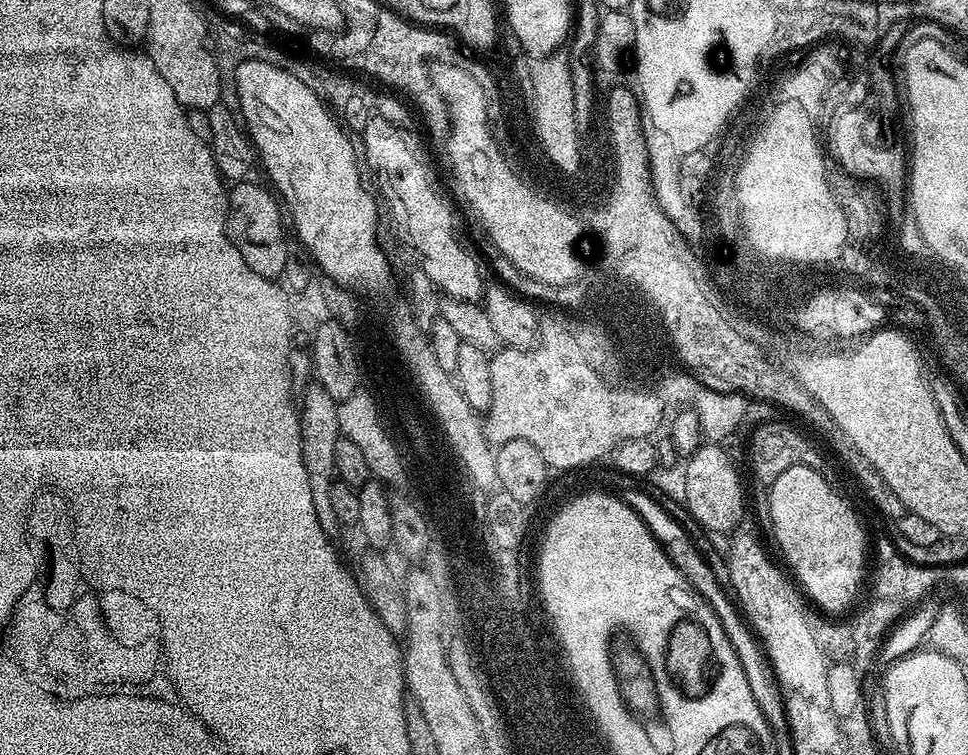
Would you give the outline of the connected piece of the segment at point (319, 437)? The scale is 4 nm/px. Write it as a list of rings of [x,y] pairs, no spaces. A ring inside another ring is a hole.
[[[309,383],[304,392],[304,404],[299,405],[300,437],[302,438],[302,466],[306,466],[306,478],[310,482],[310,494],[314,498],[314,510],[318,514],[318,522],[325,534],[337,531],[334,510],[330,508],[330,490],[337,479],[334,464],[334,446],[341,440],[340,423],[338,422],[338,402],[322,390],[318,383]]]

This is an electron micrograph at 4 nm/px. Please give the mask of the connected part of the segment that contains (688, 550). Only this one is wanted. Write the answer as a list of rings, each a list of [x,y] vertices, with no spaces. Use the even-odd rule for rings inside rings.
[[[644,492],[623,493],[622,499],[640,515],[652,537],[659,542],[664,553],[670,558],[670,562],[674,562],[674,566],[687,578],[688,585],[703,600],[708,601],[708,605],[714,610],[726,638],[730,638],[730,642],[738,654],[738,662],[742,662],[746,682],[750,682],[750,694],[754,694],[754,702],[758,702],[758,710],[762,710],[762,720],[767,716],[787,716],[783,692],[779,688],[778,678],[775,676],[775,671],[768,661],[764,648],[758,643],[757,637],[746,623],[744,616],[738,611],[737,605],[732,600],[728,601],[728,598],[730,599],[729,593],[724,593],[724,588],[720,585],[715,570],[704,561],[703,554],[696,549],[696,544],[688,537],[687,530],[658,501],[651,500]]]

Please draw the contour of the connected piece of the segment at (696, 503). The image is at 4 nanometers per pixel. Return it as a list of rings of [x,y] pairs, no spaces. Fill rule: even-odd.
[[[704,442],[701,443],[692,456],[687,457],[684,468],[684,479],[682,485],[685,488],[685,498],[683,503],[688,506],[688,512],[704,528],[709,528],[712,532],[730,532],[737,531],[736,523],[744,516],[744,488],[740,485],[740,472],[736,469],[736,464],[722,450],[719,443]]]

